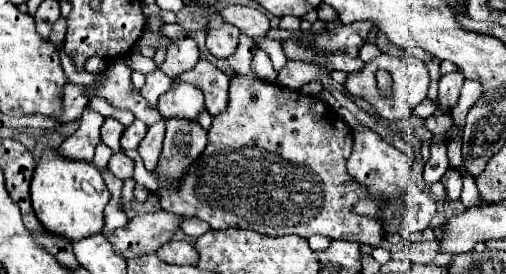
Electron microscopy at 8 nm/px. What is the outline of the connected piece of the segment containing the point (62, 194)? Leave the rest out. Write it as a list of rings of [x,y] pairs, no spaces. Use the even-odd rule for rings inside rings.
[[[53,147],[43,151],[31,179],[31,203],[45,229],[71,241],[99,233],[103,225],[103,209],[109,201],[111,193],[93,163],[61,157]]]

